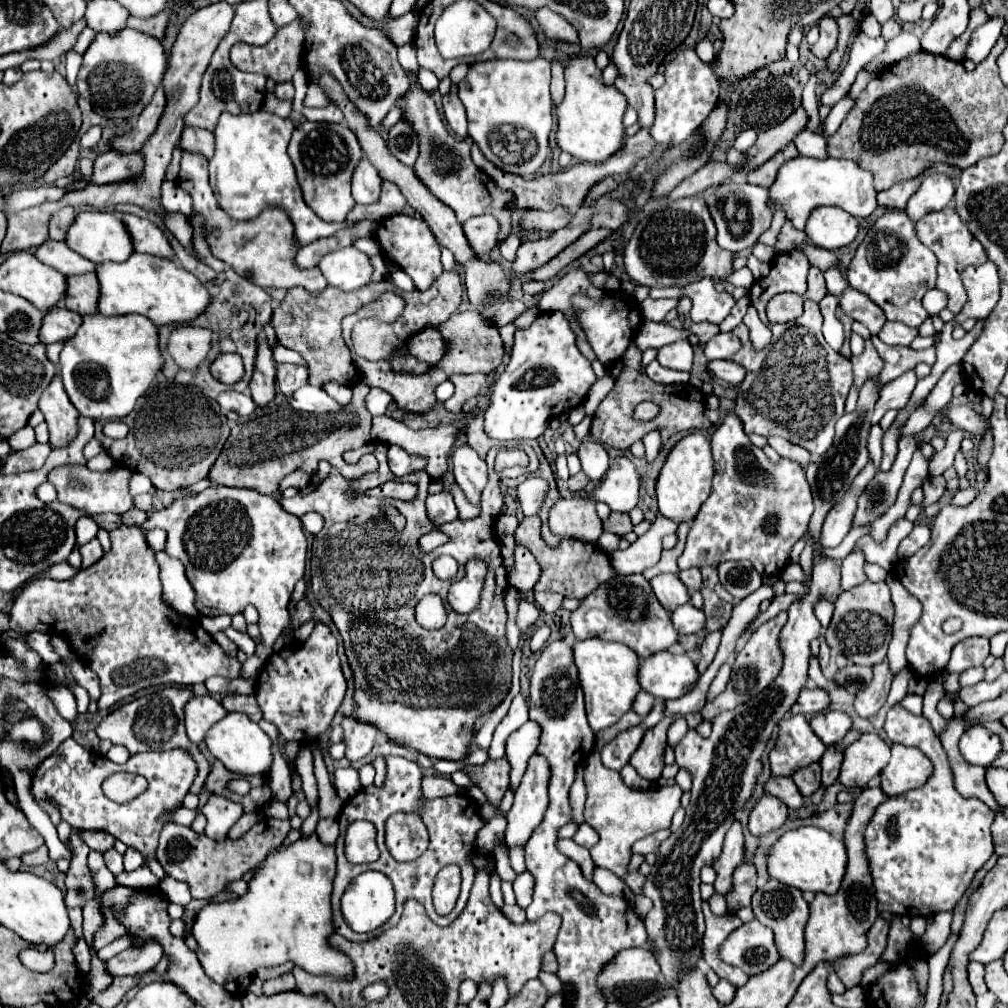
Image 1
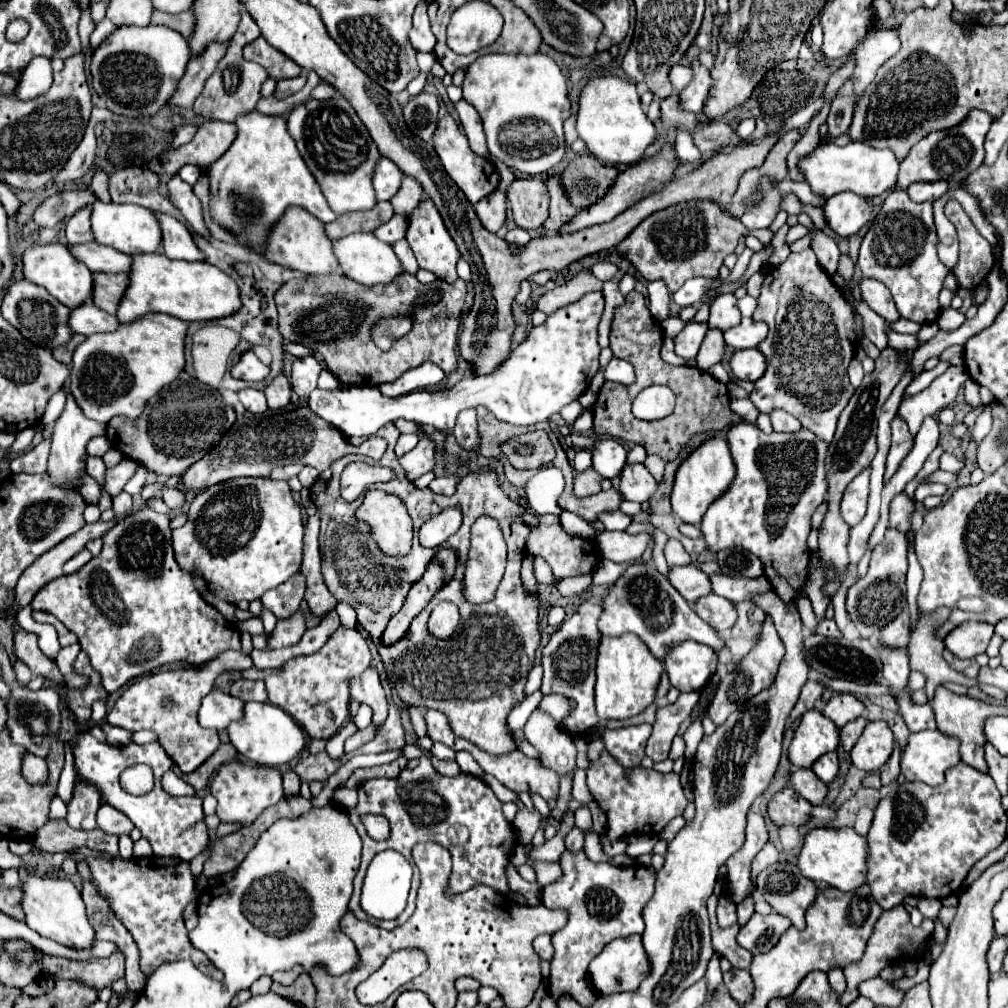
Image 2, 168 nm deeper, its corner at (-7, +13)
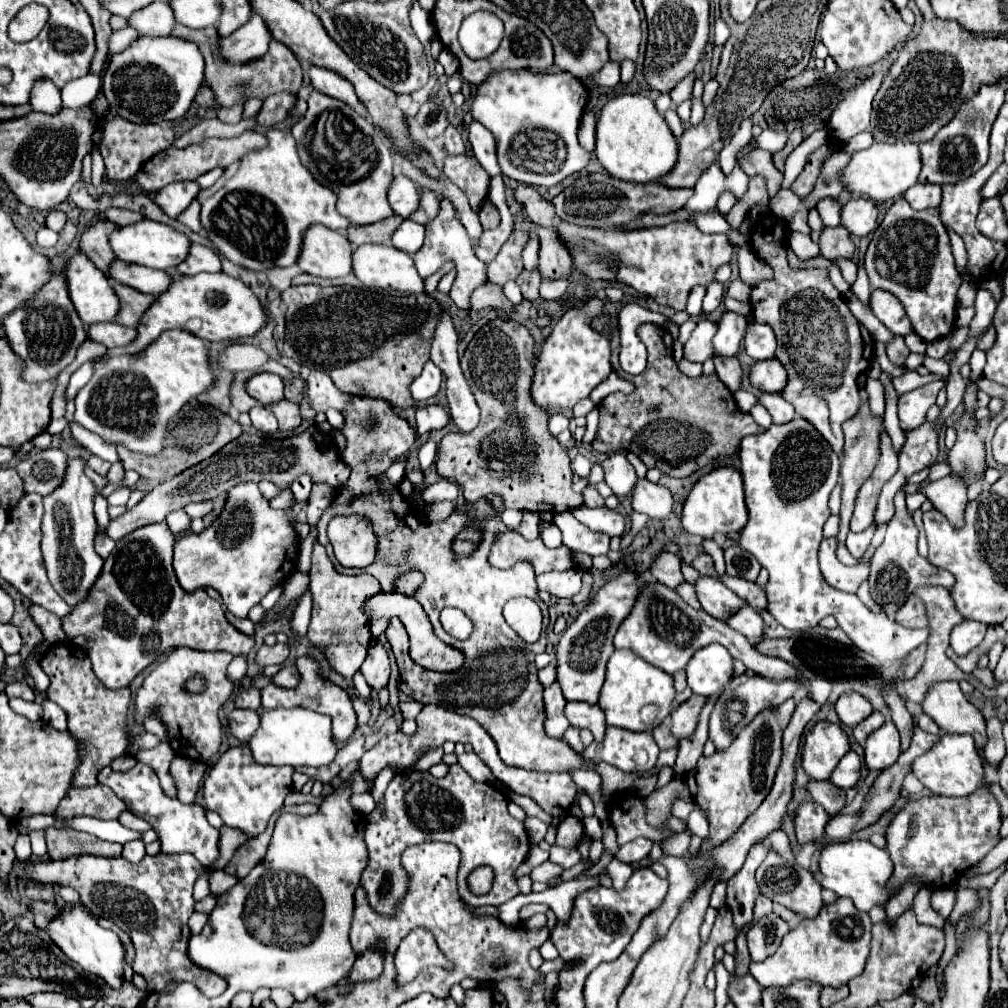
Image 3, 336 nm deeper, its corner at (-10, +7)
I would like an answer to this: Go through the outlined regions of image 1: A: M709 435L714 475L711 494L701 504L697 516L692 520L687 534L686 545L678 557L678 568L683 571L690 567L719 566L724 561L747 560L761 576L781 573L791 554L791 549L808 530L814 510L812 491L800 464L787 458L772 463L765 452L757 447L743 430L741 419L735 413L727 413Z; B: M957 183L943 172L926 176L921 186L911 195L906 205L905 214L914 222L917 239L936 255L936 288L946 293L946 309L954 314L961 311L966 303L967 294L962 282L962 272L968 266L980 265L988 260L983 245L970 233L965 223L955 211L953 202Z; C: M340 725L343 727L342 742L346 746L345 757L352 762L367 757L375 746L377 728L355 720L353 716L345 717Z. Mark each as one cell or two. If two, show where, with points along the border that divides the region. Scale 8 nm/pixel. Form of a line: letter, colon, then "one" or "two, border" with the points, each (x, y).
A: one
B: two, border (952, 205), (928, 212), (914, 222)
C: one

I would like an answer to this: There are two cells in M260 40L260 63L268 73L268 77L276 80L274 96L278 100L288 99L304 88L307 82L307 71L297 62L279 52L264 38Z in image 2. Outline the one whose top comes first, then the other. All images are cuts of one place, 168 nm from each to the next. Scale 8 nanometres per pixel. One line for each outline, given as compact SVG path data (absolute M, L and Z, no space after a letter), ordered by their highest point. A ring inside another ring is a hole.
M264 38L260 40L260 63L268 73L268 77L278 81L282 79L291 79L300 76L304 69L298 66L297 62L288 58L286 54L279 52L271 46Z
M303 71L300 76L296 76L296 78L291 79L282 79L276 81L276 86L274 89L274 96L278 100L288 99L289 96L296 94L304 88L304 85L307 82L307 71Z

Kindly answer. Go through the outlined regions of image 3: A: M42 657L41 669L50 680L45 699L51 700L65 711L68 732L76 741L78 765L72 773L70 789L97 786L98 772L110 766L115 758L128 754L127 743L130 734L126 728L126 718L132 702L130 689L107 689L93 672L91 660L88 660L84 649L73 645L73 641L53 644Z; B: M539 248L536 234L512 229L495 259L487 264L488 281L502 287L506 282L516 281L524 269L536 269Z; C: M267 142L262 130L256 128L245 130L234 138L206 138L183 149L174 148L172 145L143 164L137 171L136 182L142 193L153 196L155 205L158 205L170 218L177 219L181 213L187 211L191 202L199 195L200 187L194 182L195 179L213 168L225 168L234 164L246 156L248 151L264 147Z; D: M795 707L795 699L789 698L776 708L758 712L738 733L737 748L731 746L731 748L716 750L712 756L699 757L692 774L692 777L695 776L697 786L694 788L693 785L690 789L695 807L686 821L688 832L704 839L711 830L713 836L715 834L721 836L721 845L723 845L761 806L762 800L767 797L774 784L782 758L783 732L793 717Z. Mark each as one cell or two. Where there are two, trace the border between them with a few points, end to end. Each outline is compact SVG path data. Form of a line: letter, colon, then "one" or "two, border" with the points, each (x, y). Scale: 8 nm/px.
A: one
B: two, border (528, 232), (529, 238), (521, 254), (522, 264), (525, 268)
C: two, border (193, 181), (184, 180), (168, 183), (158, 189), (153, 195)
D: two, border (695, 806), (707, 817), (709, 829)

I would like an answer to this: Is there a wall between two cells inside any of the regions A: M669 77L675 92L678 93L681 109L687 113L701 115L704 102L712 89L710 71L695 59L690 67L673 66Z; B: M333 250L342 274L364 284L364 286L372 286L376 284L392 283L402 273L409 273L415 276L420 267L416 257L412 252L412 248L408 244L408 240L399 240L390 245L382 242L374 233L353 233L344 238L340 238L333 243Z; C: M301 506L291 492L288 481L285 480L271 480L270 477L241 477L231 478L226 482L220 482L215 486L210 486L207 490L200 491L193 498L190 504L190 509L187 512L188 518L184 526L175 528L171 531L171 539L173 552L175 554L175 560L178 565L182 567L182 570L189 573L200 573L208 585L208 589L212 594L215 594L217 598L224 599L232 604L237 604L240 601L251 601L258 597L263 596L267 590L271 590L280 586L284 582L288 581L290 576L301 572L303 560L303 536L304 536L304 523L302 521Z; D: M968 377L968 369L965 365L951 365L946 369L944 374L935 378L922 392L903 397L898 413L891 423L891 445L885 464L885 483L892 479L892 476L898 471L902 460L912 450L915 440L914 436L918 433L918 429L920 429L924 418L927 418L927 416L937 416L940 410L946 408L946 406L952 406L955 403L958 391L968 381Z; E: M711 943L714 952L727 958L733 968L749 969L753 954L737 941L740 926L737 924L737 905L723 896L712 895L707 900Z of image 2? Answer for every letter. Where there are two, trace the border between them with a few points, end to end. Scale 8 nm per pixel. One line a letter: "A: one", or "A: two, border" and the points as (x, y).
A: two, border (690, 66), (692, 78), (678, 93)
B: two, border (392, 245), (391, 249), (405, 272)
C: one
D: two, border (896, 415), (907, 425), (914, 435)
E: two, border (719, 898), (715, 909), (717, 923), (721, 927), (736, 924)

